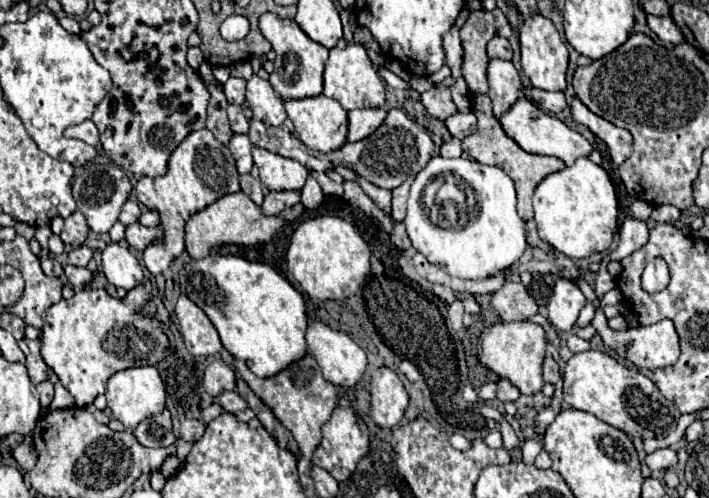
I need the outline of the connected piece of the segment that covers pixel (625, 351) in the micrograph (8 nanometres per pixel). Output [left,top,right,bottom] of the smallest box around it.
[579,277,679,369]

